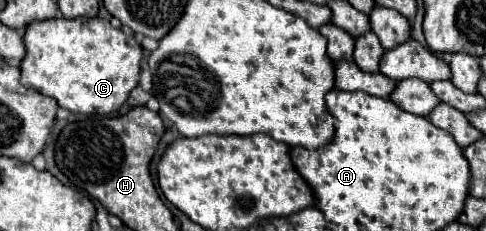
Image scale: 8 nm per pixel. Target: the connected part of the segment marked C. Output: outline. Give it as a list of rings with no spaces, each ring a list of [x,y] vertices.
[[[102,18],[36,20],[24,32],[26,54],[20,62],[20,80],[54,98],[62,108],[80,114],[112,114],[138,86],[142,46],[132,34],[114,28]]]

